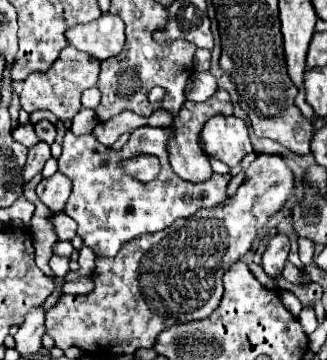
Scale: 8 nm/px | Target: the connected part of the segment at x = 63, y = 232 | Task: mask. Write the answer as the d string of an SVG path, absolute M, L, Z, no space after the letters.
M63 211L53 215L53 225L55 225L57 237L59 237L61 241L69 241L69 239L73 239L75 233L77 233L75 221L73 221L71 217L67 217L67 213L63 213Z

